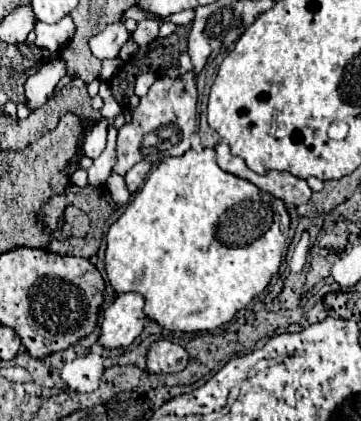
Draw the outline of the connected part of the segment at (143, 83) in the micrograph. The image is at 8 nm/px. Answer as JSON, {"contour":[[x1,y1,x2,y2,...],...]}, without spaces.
{"contour":[[150,72,138,76,135,83,134,94,138,97,146,95,149,87,154,83,155,79,156,75]]}

